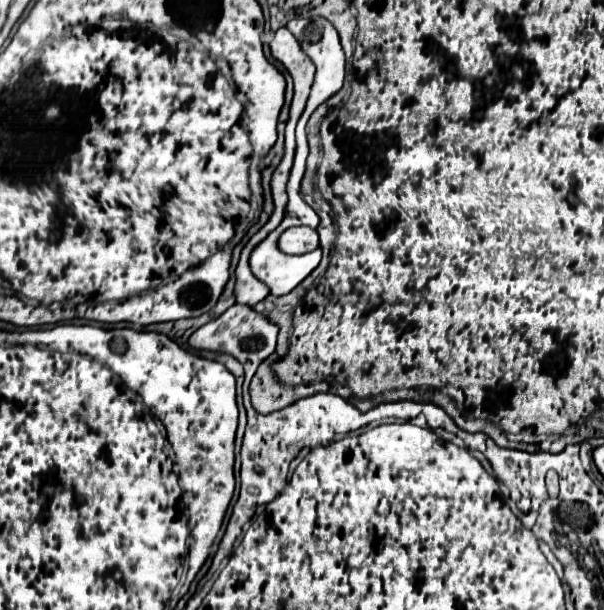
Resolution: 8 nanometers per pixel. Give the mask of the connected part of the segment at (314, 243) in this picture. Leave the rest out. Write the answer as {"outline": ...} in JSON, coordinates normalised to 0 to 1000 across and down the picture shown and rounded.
{"outline":[[[512,370],[478,374],[462,390],[462,407],[475,416],[508,416],[528,407],[528,384]]]}

